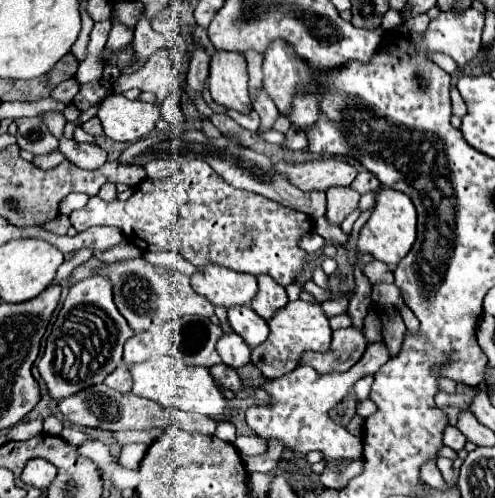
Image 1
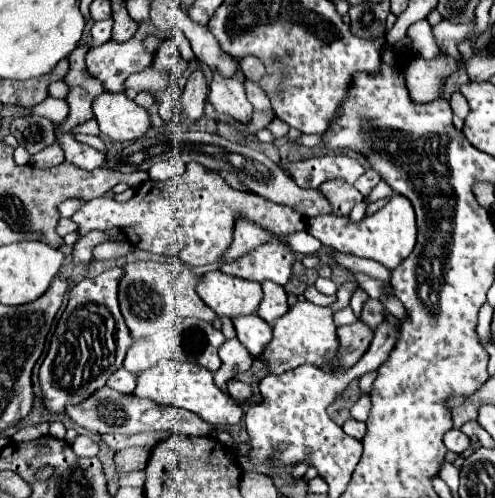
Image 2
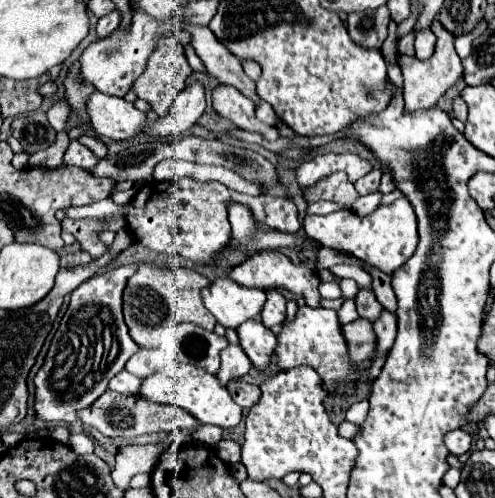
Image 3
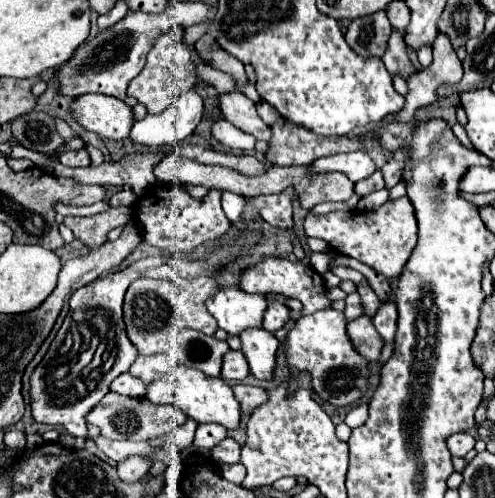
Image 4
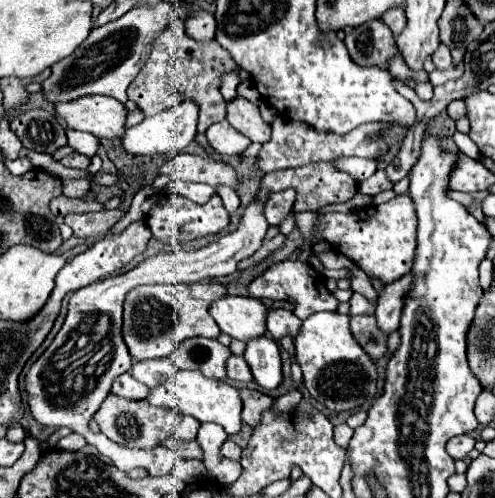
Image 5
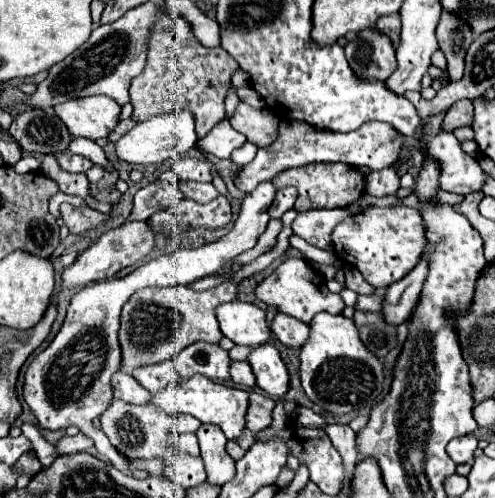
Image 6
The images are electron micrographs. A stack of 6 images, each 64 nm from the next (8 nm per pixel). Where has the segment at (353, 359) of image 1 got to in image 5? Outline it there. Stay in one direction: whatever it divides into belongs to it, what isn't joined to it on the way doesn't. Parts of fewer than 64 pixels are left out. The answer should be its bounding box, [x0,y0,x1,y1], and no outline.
[350,316,388,360]

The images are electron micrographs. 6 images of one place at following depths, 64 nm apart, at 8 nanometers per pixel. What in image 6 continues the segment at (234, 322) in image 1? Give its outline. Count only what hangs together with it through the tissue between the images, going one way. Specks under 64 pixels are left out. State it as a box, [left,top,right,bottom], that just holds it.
[248,344,290,398]

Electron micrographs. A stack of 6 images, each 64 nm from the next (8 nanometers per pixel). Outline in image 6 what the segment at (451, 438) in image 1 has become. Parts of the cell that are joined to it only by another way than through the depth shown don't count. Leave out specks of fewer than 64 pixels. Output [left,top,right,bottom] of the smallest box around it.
[448,434,478,464]

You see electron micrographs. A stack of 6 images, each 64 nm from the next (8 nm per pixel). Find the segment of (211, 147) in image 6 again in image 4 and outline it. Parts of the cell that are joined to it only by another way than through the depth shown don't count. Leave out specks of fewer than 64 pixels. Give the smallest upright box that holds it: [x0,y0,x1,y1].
[212,120,256,152]

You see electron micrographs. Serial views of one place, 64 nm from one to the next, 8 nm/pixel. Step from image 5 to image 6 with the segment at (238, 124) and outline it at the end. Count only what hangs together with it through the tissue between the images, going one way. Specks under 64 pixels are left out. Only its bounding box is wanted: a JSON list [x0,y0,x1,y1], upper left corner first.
[230,102,280,148]

